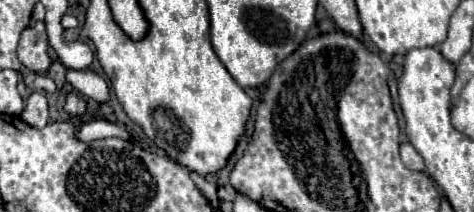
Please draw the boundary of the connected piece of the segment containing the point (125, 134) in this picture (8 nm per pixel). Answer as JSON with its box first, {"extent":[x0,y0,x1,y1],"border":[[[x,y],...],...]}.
{"extent":[75,119,133,143],"border":[[[97,119],[81,121],[79,129],[75,131],[75,137],[79,141],[87,141],[87,143],[91,143],[95,139],[105,139],[105,137],[121,137],[125,141],[133,141],[133,135],[127,129],[123,129],[123,127],[115,125],[115,123],[97,121]]]}

